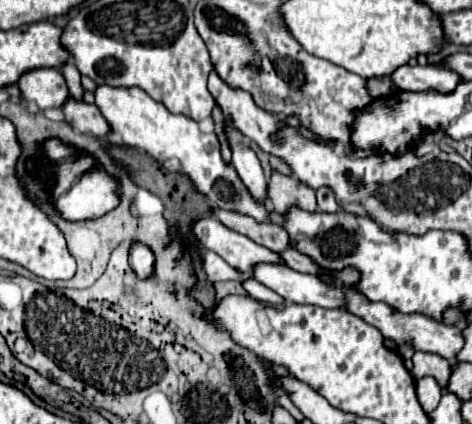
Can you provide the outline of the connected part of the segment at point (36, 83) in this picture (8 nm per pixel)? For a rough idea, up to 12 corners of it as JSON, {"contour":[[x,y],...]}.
{"contour":[[37,68],[19,76],[25,102],[41,110],[61,108],[67,84],[57,68]]}

